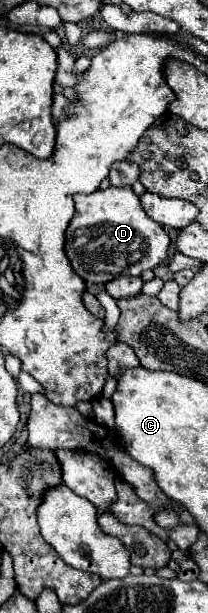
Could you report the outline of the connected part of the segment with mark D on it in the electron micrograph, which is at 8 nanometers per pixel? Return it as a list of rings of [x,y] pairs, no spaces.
[[[108,187],[106,191],[94,191],[90,195],[76,195],[76,213],[66,229],[66,255],[72,269],[86,283],[108,283],[120,275],[140,275],[144,269],[154,269],[156,265],[168,261],[170,237],[160,223],[150,219],[140,205],[138,195],[130,187]]]

